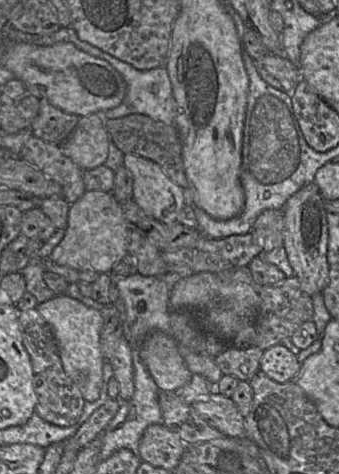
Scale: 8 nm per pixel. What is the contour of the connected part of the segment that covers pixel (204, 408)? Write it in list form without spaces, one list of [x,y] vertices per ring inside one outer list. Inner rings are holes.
[[[220,393],[206,395],[202,400],[194,402],[193,408],[212,427],[227,437],[245,437],[245,417],[237,409],[234,401]]]

